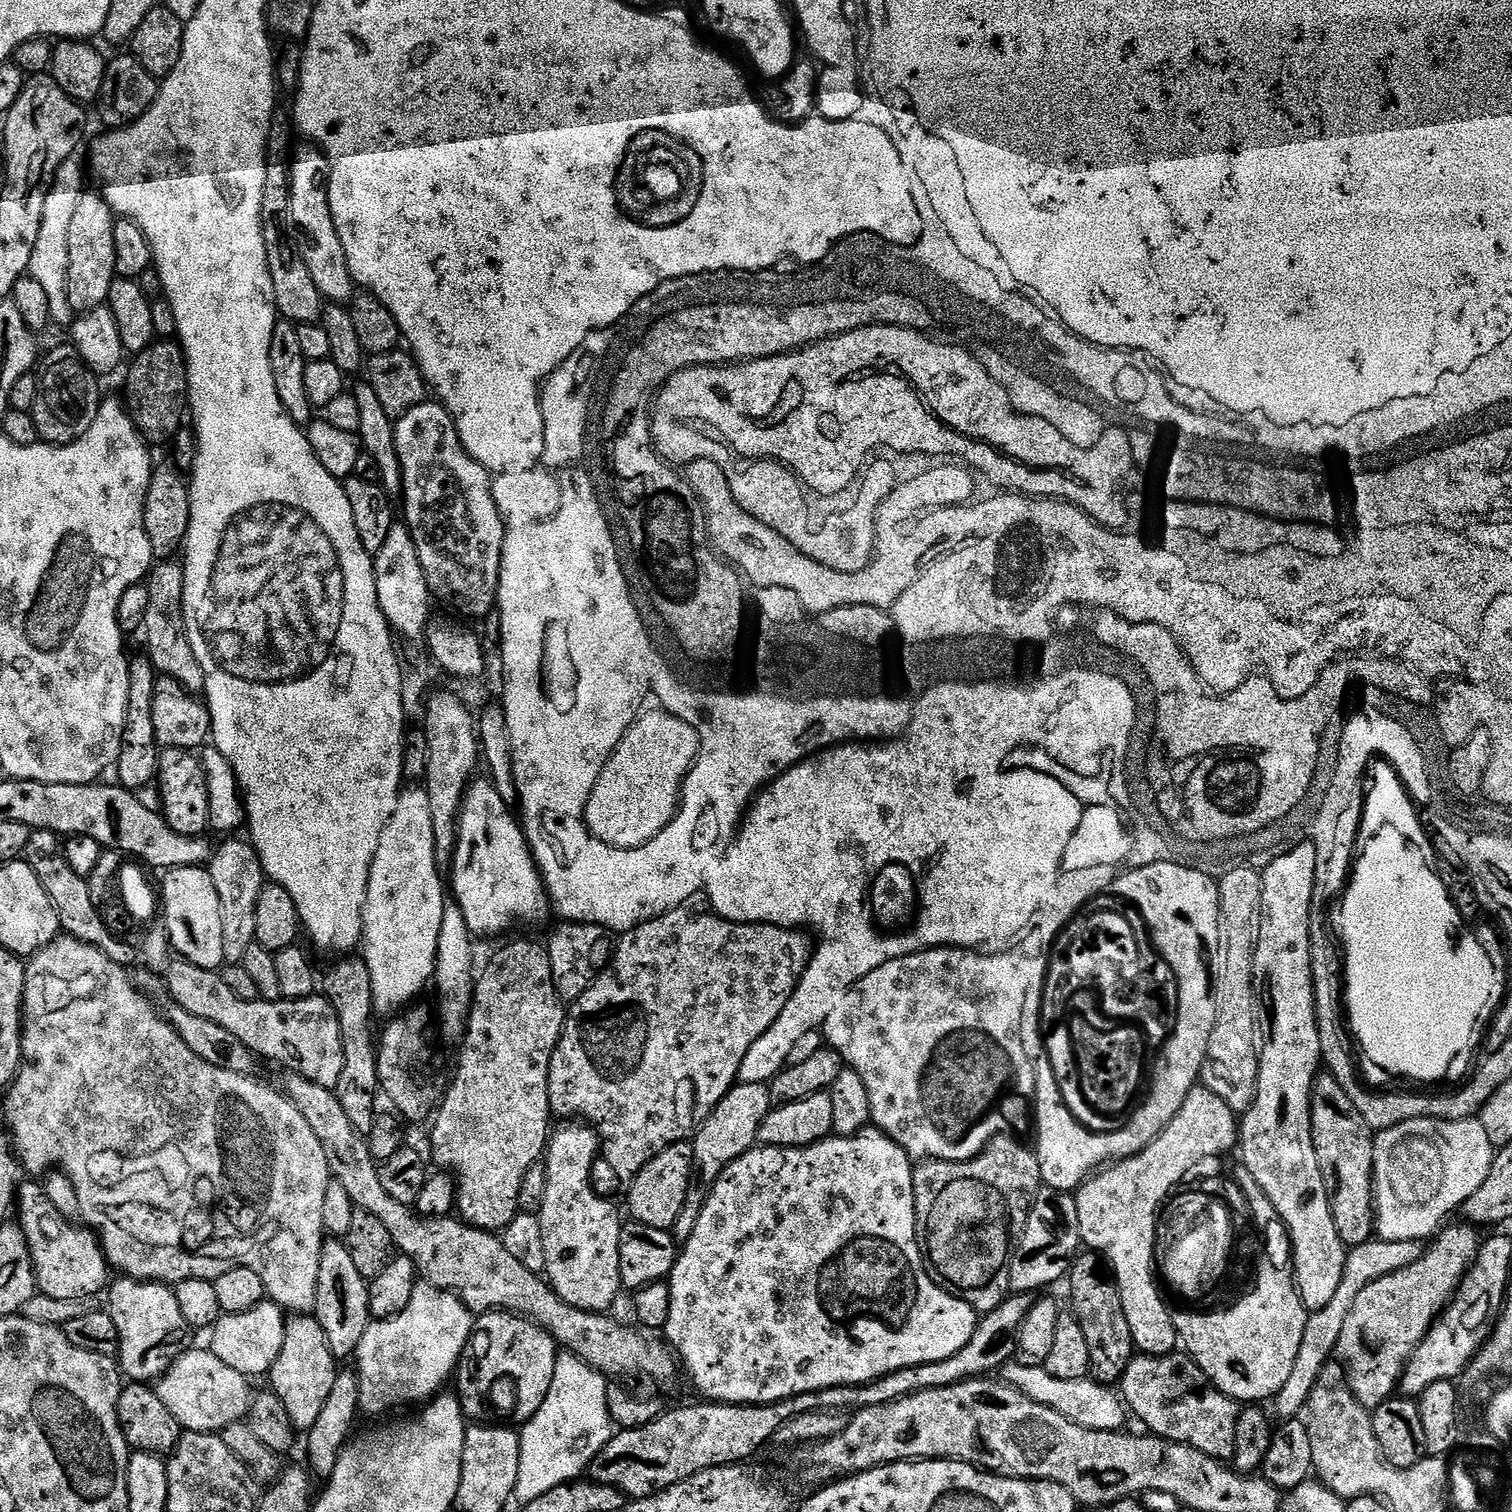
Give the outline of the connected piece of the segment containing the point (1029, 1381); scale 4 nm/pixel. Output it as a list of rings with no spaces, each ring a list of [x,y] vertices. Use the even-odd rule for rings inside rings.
[[[1015,1360],[1004,1366],[1002,1375],[1005,1383],[1024,1392],[1032,1401],[1038,1402],[1039,1405],[1050,1406],[1052,1410],[1058,1411],[1063,1417],[1070,1418],[1083,1428],[1109,1432],[1121,1431],[1125,1427],[1126,1416],[1128,1418],[1127,1409],[1119,1395],[1107,1385],[1099,1384],[1090,1378],[1063,1381],[1054,1378],[1044,1367],[1026,1367]]]

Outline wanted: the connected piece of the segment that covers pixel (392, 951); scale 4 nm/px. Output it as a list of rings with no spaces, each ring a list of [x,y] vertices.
[[[410,786],[412,788],[403,789],[395,803],[394,814],[390,816],[390,820],[383,828],[382,834],[379,836],[378,850],[372,859],[372,869],[368,875],[368,893],[364,899],[364,926],[362,929],[362,959],[368,968],[368,973],[372,979],[372,1006],[377,1013],[392,1012],[388,1014],[396,1014],[401,1011],[403,1004],[411,1005],[416,995],[424,988],[424,983],[431,981],[434,976],[436,967],[436,951],[438,950],[438,934],[442,930],[442,918],[444,917],[444,905],[446,903],[446,884],[440,881],[441,865],[436,862],[436,847],[434,846],[434,830],[432,828],[432,817],[430,811],[430,803],[428,794],[423,787]]]

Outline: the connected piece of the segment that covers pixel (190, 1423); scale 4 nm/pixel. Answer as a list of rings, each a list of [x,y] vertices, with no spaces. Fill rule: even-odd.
[[[185,1350],[155,1385],[154,1390],[158,1398],[162,1398],[166,1410],[174,1414],[181,1429],[189,1432],[216,1434],[226,1426],[241,1423],[250,1407],[249,1377],[226,1366],[226,1362],[222,1362],[222,1358],[218,1358],[211,1350],[192,1351]]]

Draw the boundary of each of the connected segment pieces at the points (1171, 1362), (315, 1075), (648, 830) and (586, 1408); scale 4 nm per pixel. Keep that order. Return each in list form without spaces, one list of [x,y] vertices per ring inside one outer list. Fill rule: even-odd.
[[[1138,1354],[1133,1357],[1123,1372],[1118,1385],[1121,1397],[1127,1409],[1146,1426],[1151,1435],[1161,1440],[1171,1440],[1173,1444],[1185,1444],[1210,1458],[1221,1462],[1231,1461],[1235,1453],[1235,1431],[1241,1412],[1241,1405],[1222,1394],[1208,1383],[1204,1372],[1187,1354],[1170,1356],[1146,1356]]]
[[[183,958],[169,959],[167,968],[168,973],[163,973],[162,979],[172,1000],[178,1002],[182,1010],[190,1010],[190,1014],[198,1014],[198,1018],[206,1018],[206,1022],[215,1022],[217,1026],[222,1026],[222,1030],[230,1030],[230,1034],[234,1034],[234,1038],[238,1038],[238,1042],[245,1044],[257,1057],[265,1056],[266,1059],[281,1064],[281,1069],[296,1072],[323,1088],[335,1089],[338,1078],[342,1078],[344,1039],[338,1026],[338,1014],[323,995],[307,996],[301,1000],[239,1000],[234,998],[234,993],[228,989],[226,982],[222,982],[219,971],[199,968]]]
[[[668,713],[662,716],[649,715],[644,716],[644,720],[638,724],[638,728],[644,728],[644,732],[648,732],[650,726],[654,730],[652,744],[646,742],[640,748],[642,756],[636,758],[636,762],[640,760],[640,766],[630,766],[632,770],[628,770],[628,774],[620,778],[614,774],[624,774],[622,766],[605,766],[599,788],[596,788],[596,793],[591,795],[584,806],[583,817],[589,834],[614,849],[640,849],[642,840],[650,840],[650,836],[664,822],[672,822],[674,814],[679,813],[680,790],[684,787],[684,779],[688,777],[688,771],[692,769],[693,764],[700,759],[700,745],[696,734],[686,722],[682,722],[682,718],[672,717]]]
[[[557,1355],[554,1378],[542,1406],[519,1429],[520,1461],[514,1496],[520,1504],[534,1502],[554,1486],[577,1479],[612,1439],[614,1425],[606,1402],[608,1385],[604,1373],[578,1357]]]

